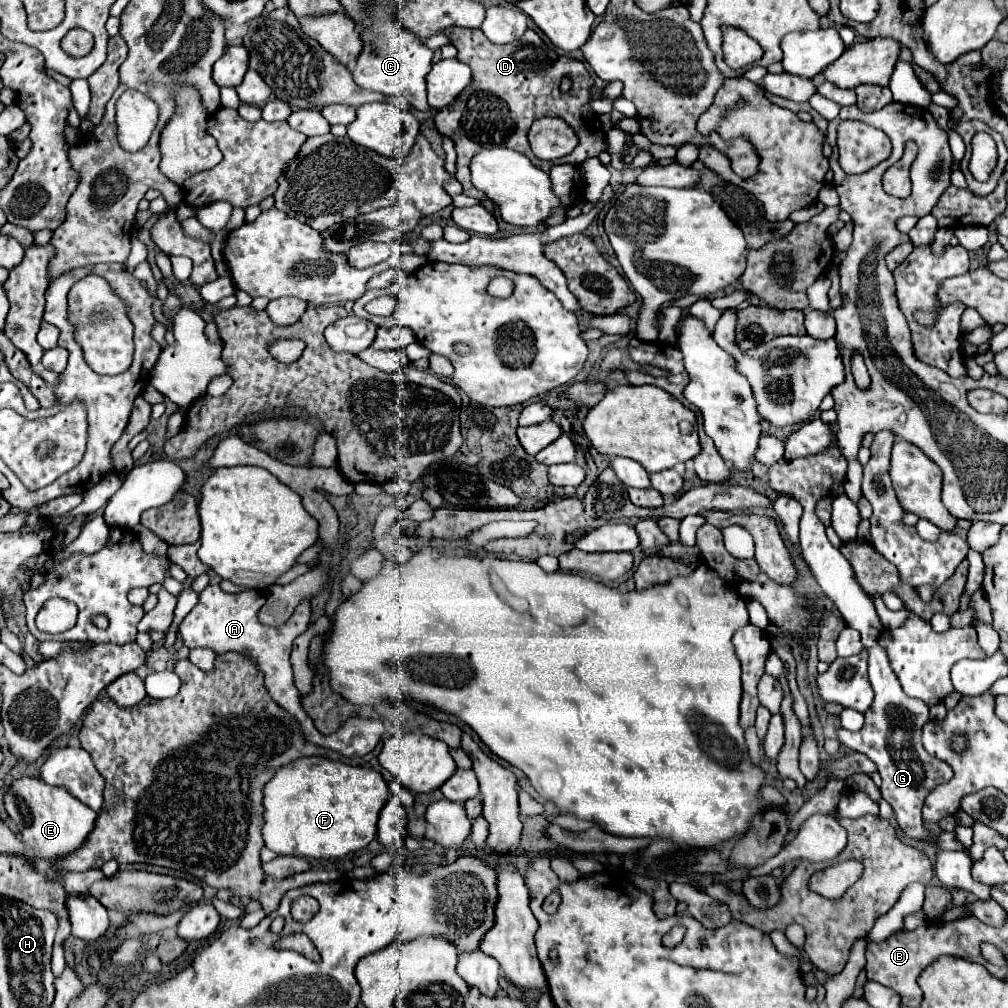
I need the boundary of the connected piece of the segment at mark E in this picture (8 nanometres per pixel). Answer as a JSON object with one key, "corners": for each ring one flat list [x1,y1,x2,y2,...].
{"corners":[[20,778,12,782,4,802,6,812,18,824,28,850,34,852,34,858,42,858,46,862,56,862,78,850,86,842,86,836,94,830,94,822,98,818,92,808,66,794,64,788,50,786,40,778]]}

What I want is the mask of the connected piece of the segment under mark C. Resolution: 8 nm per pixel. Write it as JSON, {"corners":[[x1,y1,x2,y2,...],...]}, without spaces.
{"corners":[[386,2,376,8,374,26,360,28,360,36,364,48,362,48,362,56,358,56,352,70,354,80,366,90,380,92,388,98,404,96,412,108,430,110,426,102,426,76,432,68,434,50,424,46,424,42,414,32,402,28,402,24,398,24,398,18,394,14,388,14]]}

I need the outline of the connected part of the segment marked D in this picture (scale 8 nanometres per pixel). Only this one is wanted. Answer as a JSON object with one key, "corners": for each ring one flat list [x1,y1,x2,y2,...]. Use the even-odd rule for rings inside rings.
{"corners":[[448,28,444,30,444,34,458,48,456,58,474,70,470,86,454,100,454,104,450,104,448,108,440,110,434,116,436,130,448,134,456,144,456,152,458,152,456,178,460,180,466,196,478,200,486,198,482,192,478,192,472,186,470,170,468,170,470,158,482,148,498,144,498,146,518,150,526,154,530,160,534,160,526,136,530,124,542,116,560,116,578,132,580,144,570,154,568,162,572,160,572,164,578,166,586,158,598,156,608,150,606,132,602,130,598,116,590,108,590,90,594,86,594,80,580,60,556,54,550,46,544,44,544,40,534,30,528,30,520,42,512,42,508,46,492,44,482,30],[536,72,538,72,538,96,534,96,532,92,532,80,536,78],[564,76,572,80,572,88,568,92,560,90,560,80]]}

